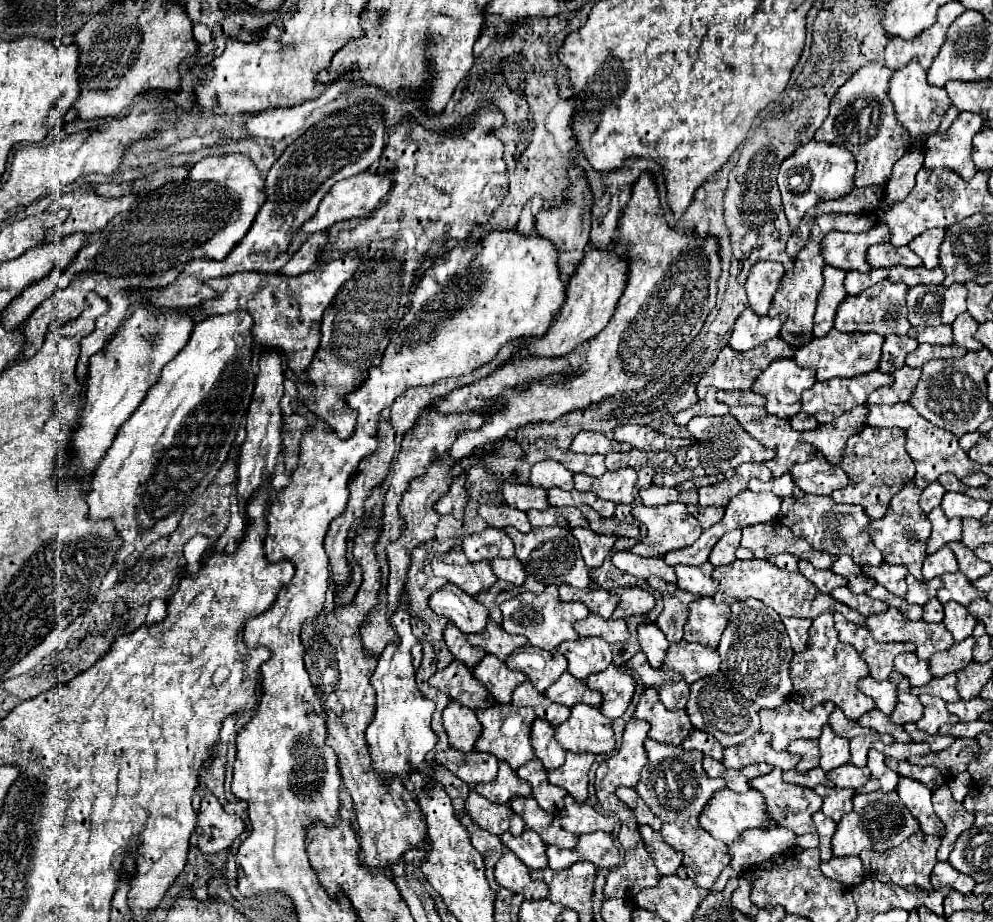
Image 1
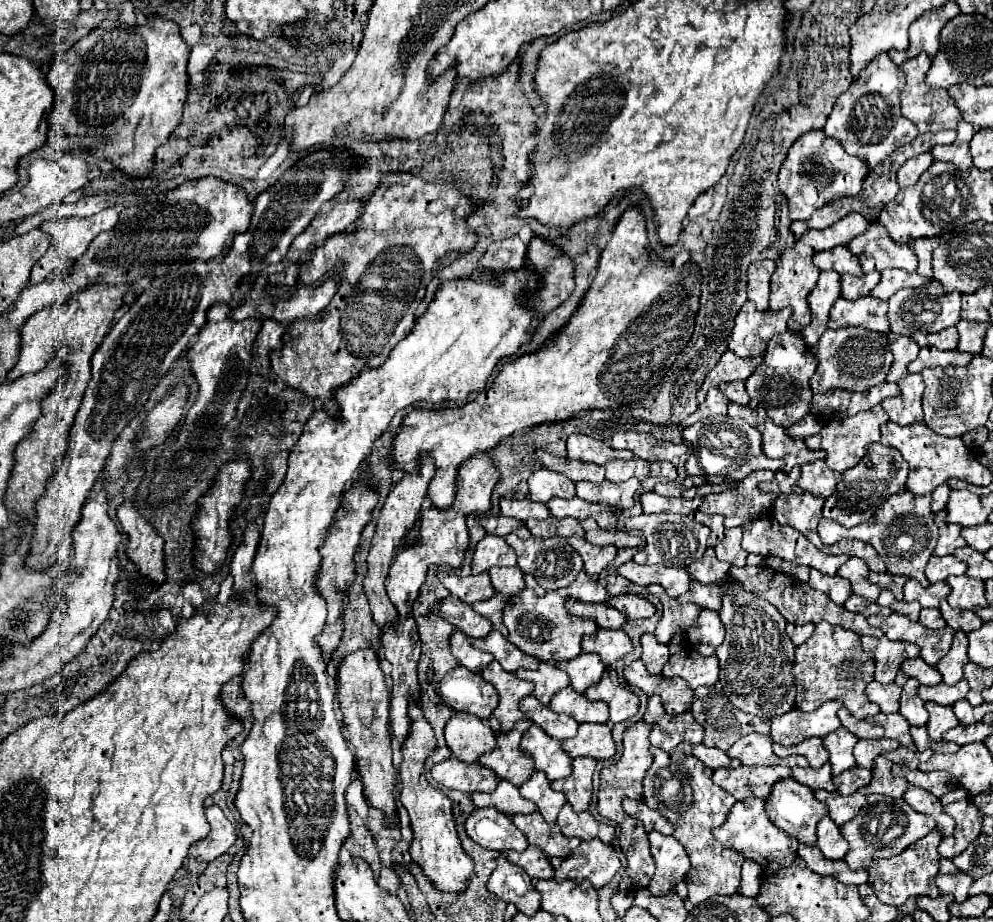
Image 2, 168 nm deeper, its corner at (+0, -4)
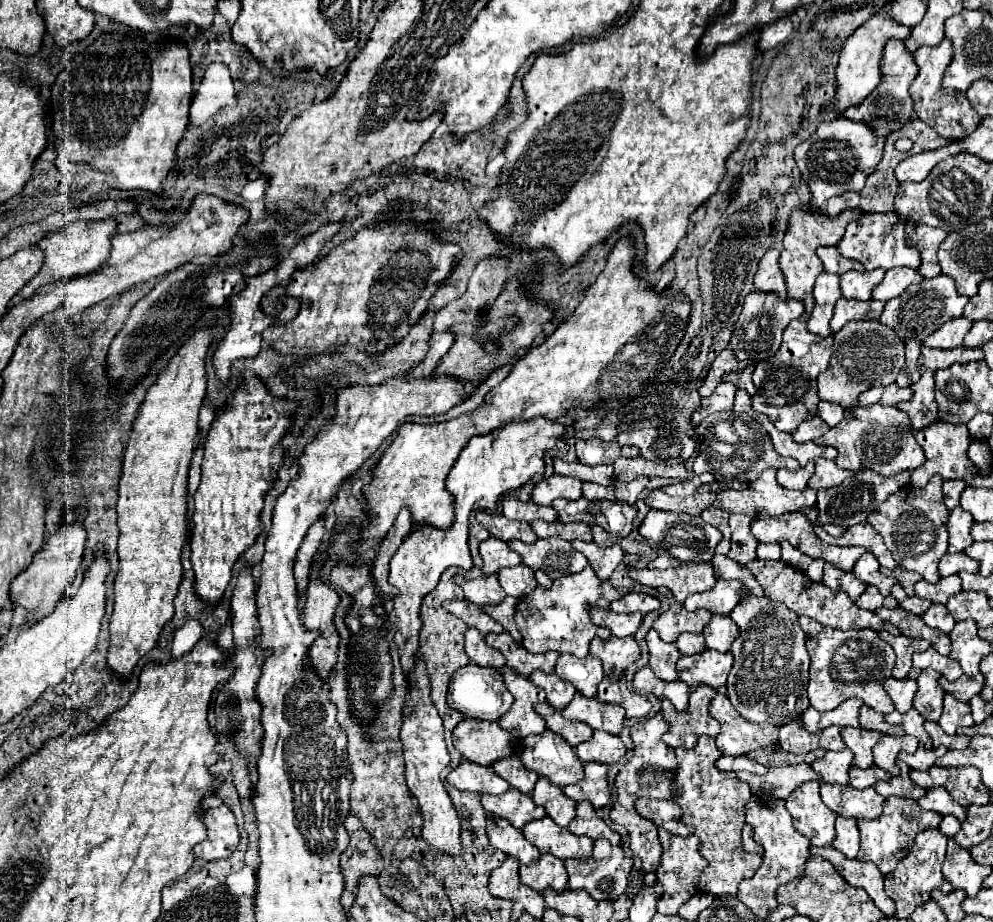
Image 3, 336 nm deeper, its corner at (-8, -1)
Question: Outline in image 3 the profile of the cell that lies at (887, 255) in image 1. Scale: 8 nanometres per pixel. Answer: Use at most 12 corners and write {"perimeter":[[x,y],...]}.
{"perimeter":[[894,212],[848,224],[838,250],[866,270],[920,266]]}

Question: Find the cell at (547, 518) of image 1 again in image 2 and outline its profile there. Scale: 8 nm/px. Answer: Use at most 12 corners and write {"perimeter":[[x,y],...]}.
{"perimeter":[[528,519],[534,537],[584,537],[576,519]]}

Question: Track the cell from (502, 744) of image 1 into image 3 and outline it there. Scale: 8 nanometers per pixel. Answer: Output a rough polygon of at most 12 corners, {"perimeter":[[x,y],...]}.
{"perimeter":[[516,754],[496,760],[494,772],[510,786],[530,794],[538,774]]}

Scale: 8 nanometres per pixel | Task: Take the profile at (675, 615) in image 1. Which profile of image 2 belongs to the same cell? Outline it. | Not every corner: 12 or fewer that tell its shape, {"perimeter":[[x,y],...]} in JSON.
{"perimeter":[[676,599],[664,603],[654,637],[668,643],[686,633],[702,609]]}

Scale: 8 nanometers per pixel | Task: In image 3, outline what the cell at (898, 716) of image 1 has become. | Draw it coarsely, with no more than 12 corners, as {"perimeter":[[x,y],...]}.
{"perimeter":[[932,668],[916,678],[914,710],[936,722],[942,714],[944,690]]}

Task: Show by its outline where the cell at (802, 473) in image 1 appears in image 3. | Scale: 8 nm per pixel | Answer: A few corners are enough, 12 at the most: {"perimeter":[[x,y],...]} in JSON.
{"perimeter":[[816,458],[810,488],[834,488],[852,472],[832,460]]}

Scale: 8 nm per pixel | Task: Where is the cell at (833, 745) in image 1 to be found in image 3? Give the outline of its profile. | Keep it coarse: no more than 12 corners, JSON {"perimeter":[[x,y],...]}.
{"perimeter":[[842,728],[854,754],[852,766],[872,766],[872,746],[884,734],[866,728]]}

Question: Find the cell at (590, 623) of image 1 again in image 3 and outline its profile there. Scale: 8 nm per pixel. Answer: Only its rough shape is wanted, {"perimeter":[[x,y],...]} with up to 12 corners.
{"perimeter":[[634,636],[594,638],[590,654],[608,676],[622,674],[640,658]]}

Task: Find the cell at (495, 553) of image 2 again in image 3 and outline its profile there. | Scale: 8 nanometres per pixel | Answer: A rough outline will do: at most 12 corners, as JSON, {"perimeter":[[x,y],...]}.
{"perimeter":[[490,536],[480,542],[484,574],[518,566],[518,552]]}

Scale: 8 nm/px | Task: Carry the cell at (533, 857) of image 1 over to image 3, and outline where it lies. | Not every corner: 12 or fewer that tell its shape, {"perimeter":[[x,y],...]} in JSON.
{"perimeter":[[542,854],[520,864],[520,880],[538,892],[562,892],[568,882],[564,862]]}

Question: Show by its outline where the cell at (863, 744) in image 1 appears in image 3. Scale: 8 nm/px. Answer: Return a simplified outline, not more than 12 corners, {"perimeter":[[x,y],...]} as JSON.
{"perimeter":[[882,736],[874,764],[894,776],[898,752],[914,752],[912,736]]}

